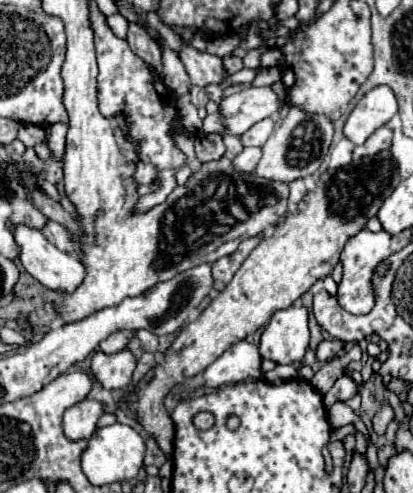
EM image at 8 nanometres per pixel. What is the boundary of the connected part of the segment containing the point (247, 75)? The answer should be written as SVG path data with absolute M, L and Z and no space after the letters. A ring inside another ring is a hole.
M241 69L239 73L233 73L233 75L225 77L219 85L221 85L223 89L229 87L229 85L235 85L235 83L245 83L245 85L249 85L249 83L255 79L255 75L257 75L255 69Z

